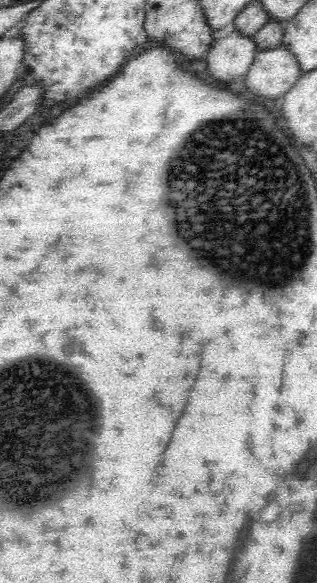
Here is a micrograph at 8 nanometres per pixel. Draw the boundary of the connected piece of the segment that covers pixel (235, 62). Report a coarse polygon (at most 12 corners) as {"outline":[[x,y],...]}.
{"outline":[[252,36],[215,39],[205,55],[211,78],[246,76],[256,58]]}

